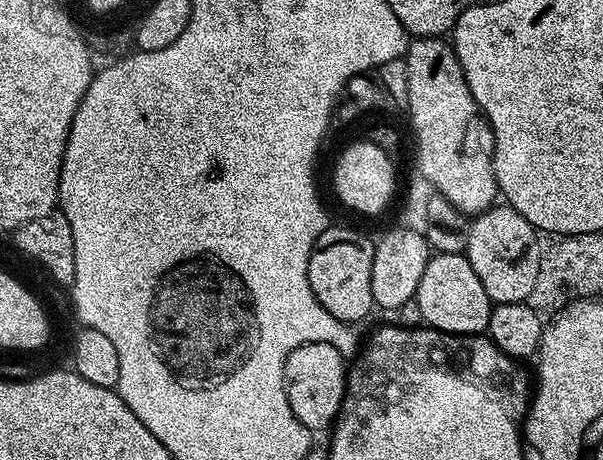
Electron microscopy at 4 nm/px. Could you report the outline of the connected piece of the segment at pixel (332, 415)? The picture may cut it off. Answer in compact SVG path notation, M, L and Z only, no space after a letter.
M306 342L286 358L284 389L290 410L294 410L294 418L298 418L298 422L313 434L327 433L335 425L344 394L350 388L348 368L340 352L343 351L330 342Z

